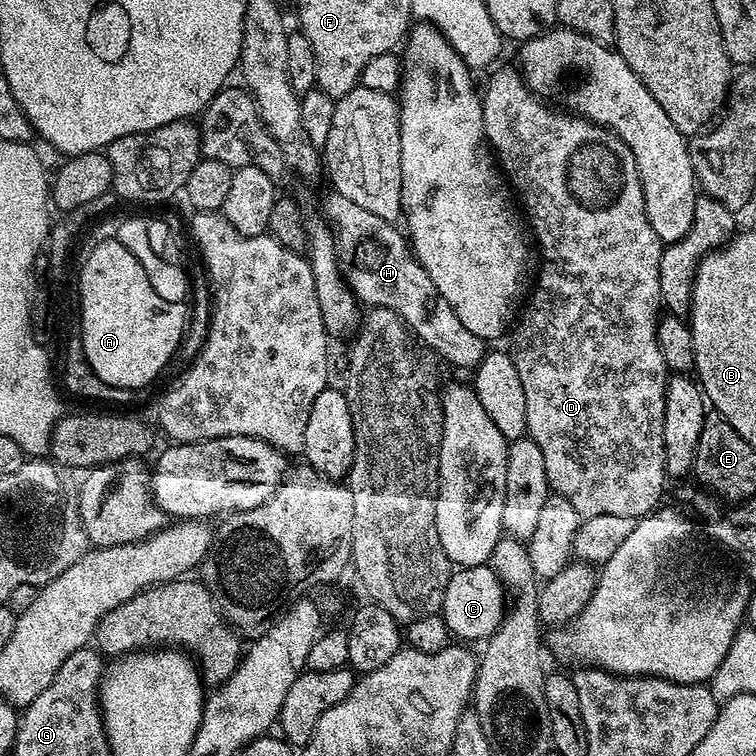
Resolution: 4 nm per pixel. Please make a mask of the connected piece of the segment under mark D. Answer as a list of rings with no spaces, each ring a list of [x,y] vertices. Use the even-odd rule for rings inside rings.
[[[515,67],[499,68],[491,73],[493,76],[489,78],[488,85],[485,88],[483,85],[482,88],[484,138],[494,149],[495,159],[507,183],[526,213],[527,223],[538,245],[539,259],[540,256],[544,259],[541,264],[539,261],[534,287],[519,313],[518,323],[515,325],[516,333],[515,328],[511,333],[513,336],[510,355],[518,370],[518,378],[522,381],[522,391],[526,394],[526,436],[527,439],[538,442],[538,450],[542,450],[546,458],[549,489],[555,495],[566,498],[566,502],[570,502],[570,506],[578,510],[581,518],[598,514],[618,514],[618,518],[647,516],[648,513],[656,511],[663,501],[660,499],[664,496],[664,480],[666,481],[668,476],[666,446],[662,442],[662,418],[666,414],[666,382],[670,371],[663,361],[662,350],[659,349],[656,337],[657,321],[662,312],[658,290],[658,262],[662,258],[662,242],[658,234],[654,234],[650,218],[646,218],[646,202],[638,166],[626,142],[618,139],[615,132],[582,116],[565,114],[563,111],[555,112],[554,109],[547,108],[544,105],[547,103],[524,83],[523,75]]]

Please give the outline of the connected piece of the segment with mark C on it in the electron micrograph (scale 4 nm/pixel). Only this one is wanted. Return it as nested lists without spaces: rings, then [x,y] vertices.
[[[479,564],[469,568],[457,567],[452,573],[450,582],[446,582],[446,594],[442,598],[439,615],[444,617],[444,624],[457,641],[487,641],[500,629],[506,611],[506,593],[500,583],[498,574],[488,564]]]

